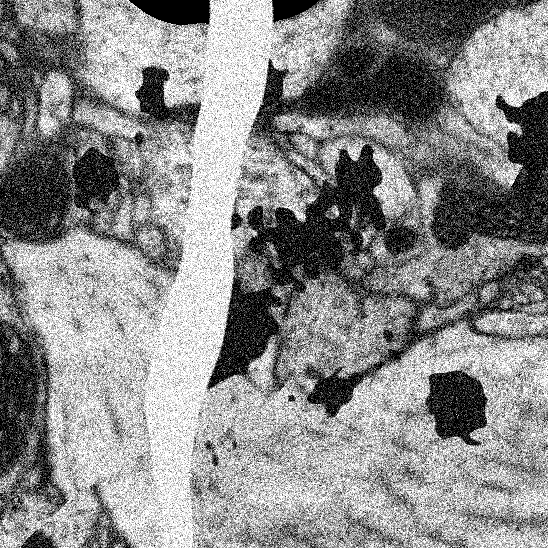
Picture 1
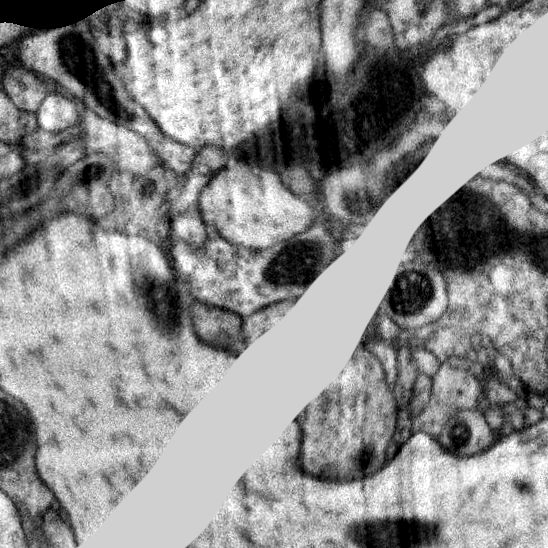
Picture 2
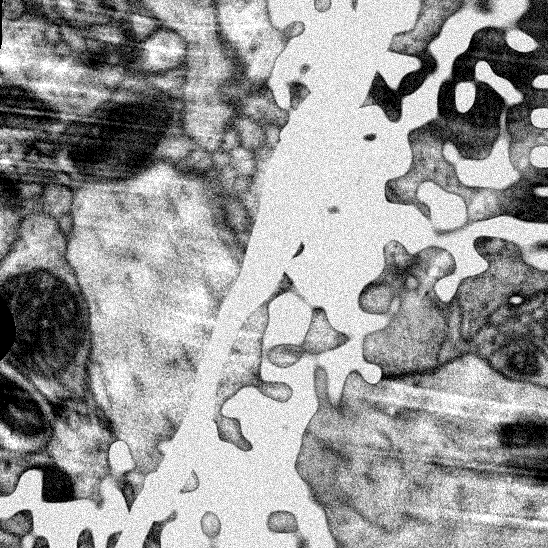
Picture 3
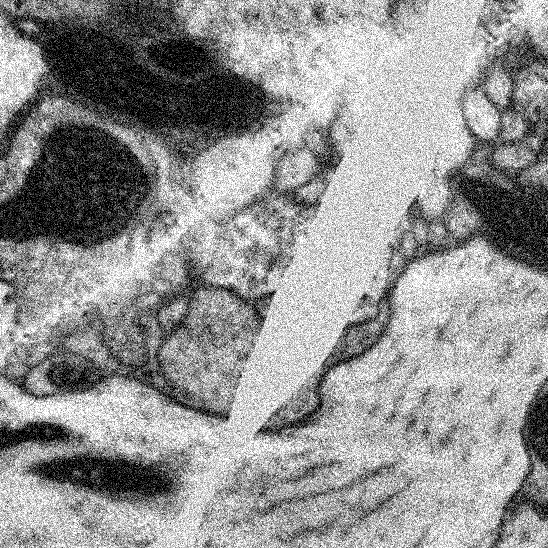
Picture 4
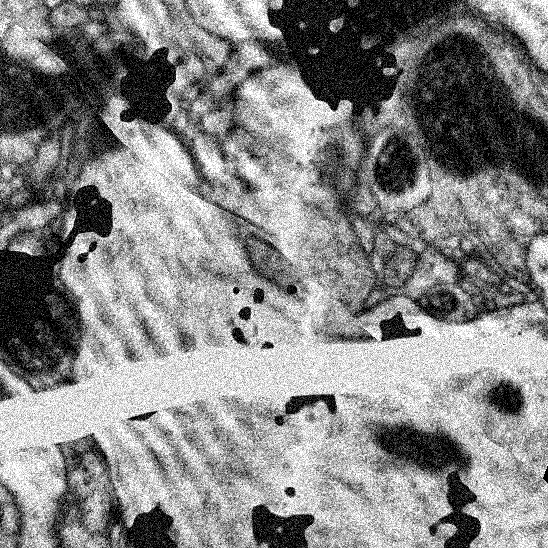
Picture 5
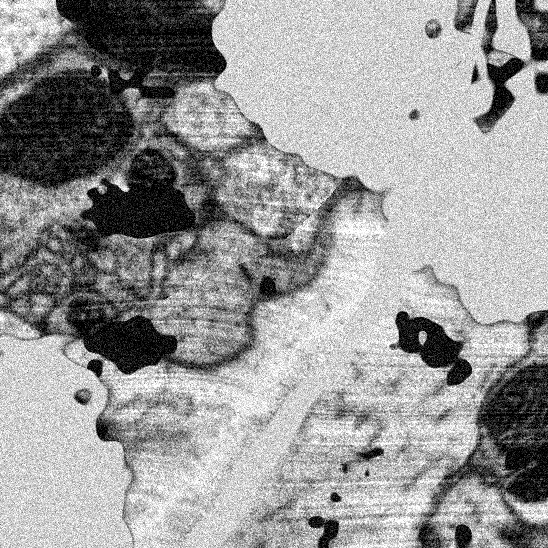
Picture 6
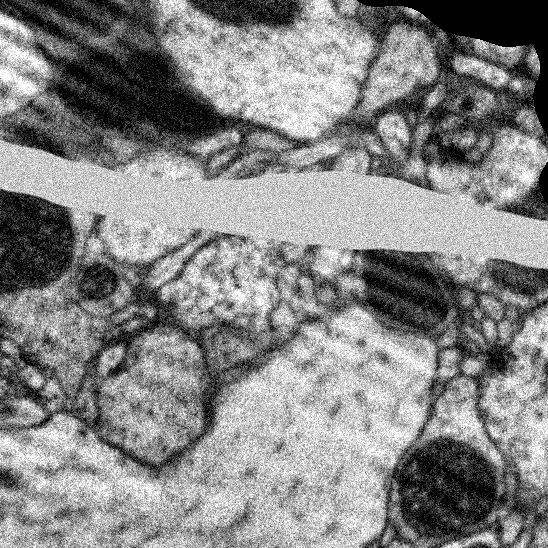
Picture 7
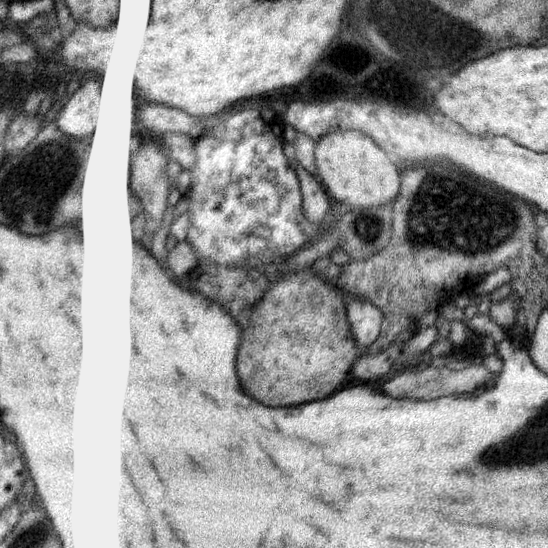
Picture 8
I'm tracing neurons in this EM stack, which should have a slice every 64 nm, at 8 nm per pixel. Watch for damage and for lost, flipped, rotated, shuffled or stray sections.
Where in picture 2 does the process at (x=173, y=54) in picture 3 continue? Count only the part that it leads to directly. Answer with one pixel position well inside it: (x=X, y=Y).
(x=59, y=114)

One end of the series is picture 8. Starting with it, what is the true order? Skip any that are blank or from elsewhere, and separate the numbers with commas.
8, 1, 7, 3, 6, 4, 5, 2

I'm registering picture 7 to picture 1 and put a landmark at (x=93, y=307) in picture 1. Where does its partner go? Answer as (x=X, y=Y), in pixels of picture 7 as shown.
(x=349, y=411)

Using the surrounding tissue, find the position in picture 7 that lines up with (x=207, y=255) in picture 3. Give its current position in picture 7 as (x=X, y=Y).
(x=301, y=361)

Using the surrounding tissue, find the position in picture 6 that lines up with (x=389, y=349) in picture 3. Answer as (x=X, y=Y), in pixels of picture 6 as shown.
(x=201, y=340)

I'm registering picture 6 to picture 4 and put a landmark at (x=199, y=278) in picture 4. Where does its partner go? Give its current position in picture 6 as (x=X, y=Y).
(x=209, y=208)

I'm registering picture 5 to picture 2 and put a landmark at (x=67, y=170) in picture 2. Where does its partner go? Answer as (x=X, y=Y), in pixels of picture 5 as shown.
(x=114, y=38)

